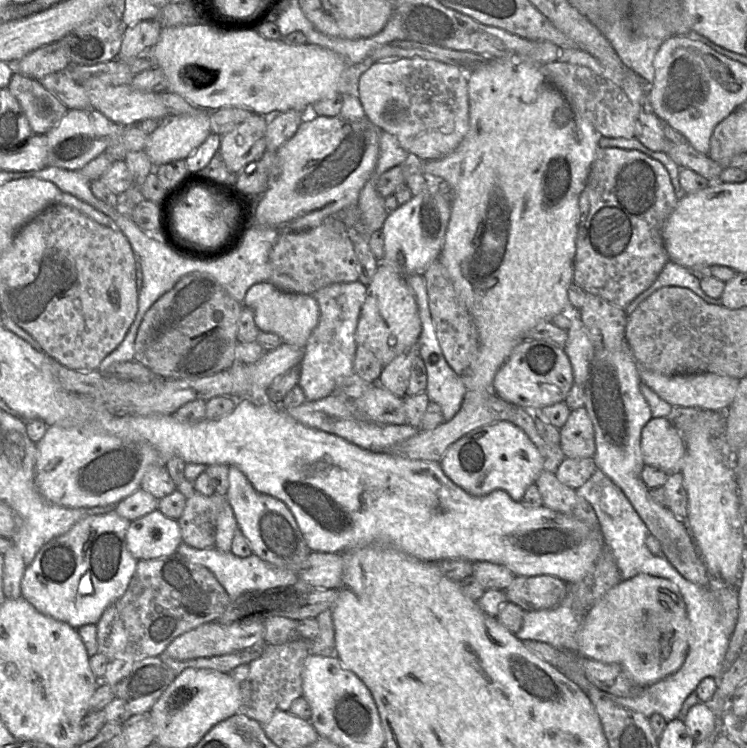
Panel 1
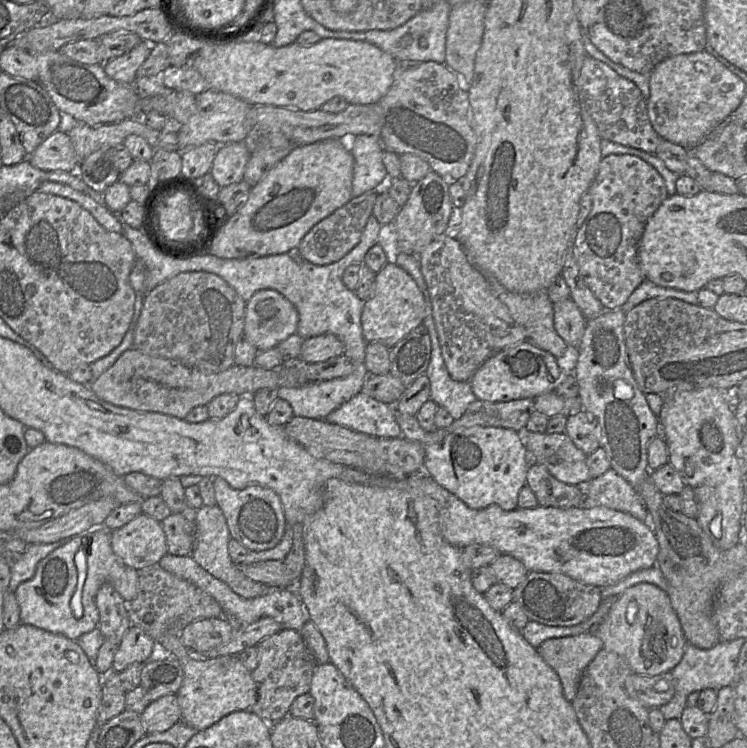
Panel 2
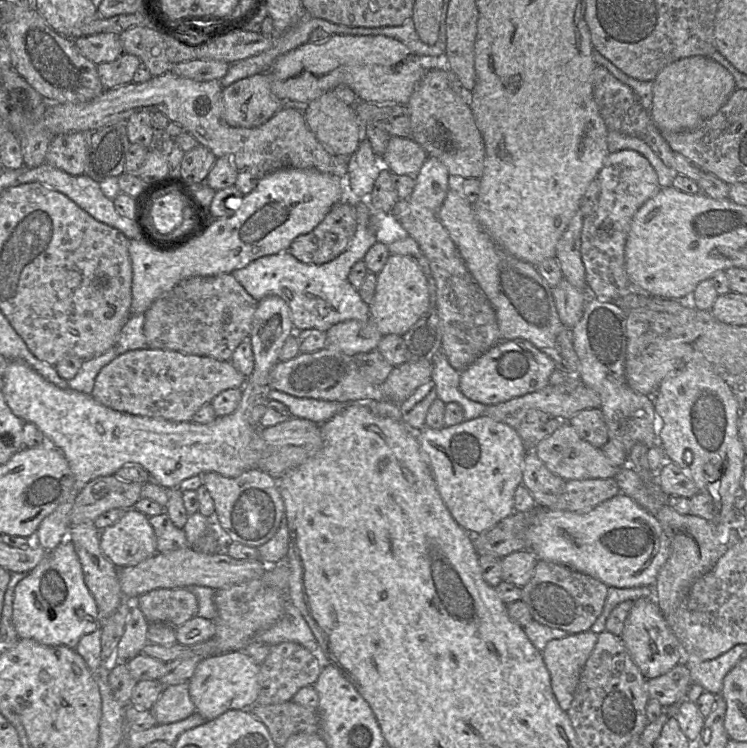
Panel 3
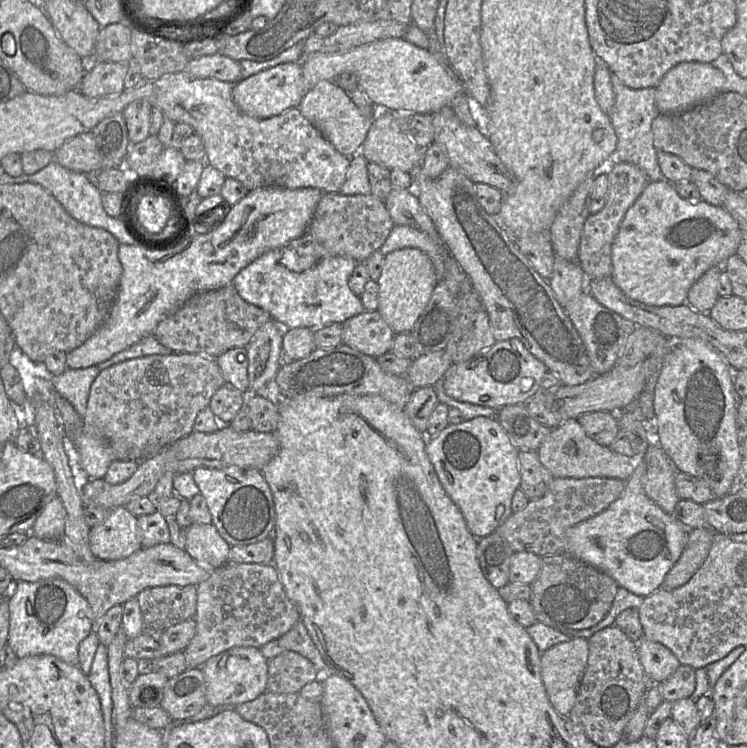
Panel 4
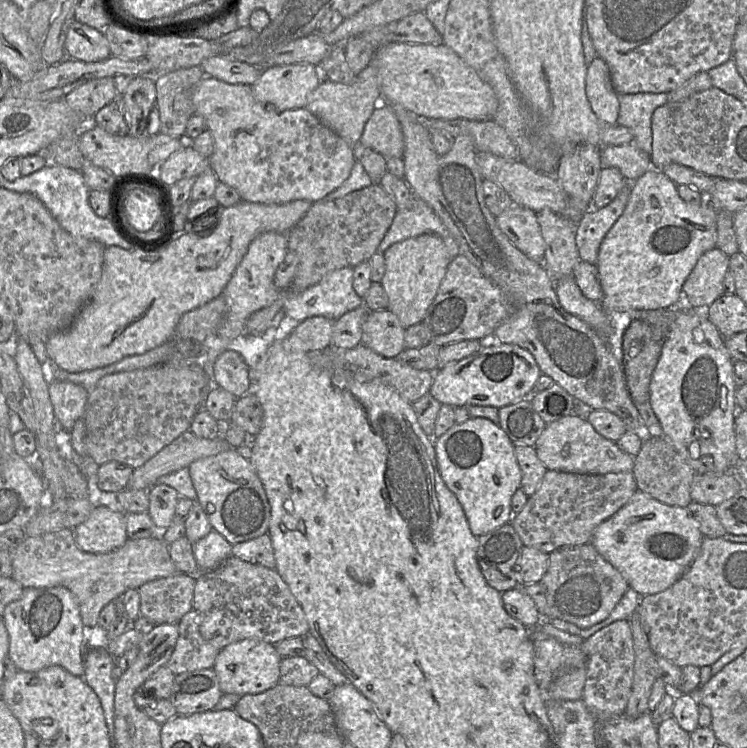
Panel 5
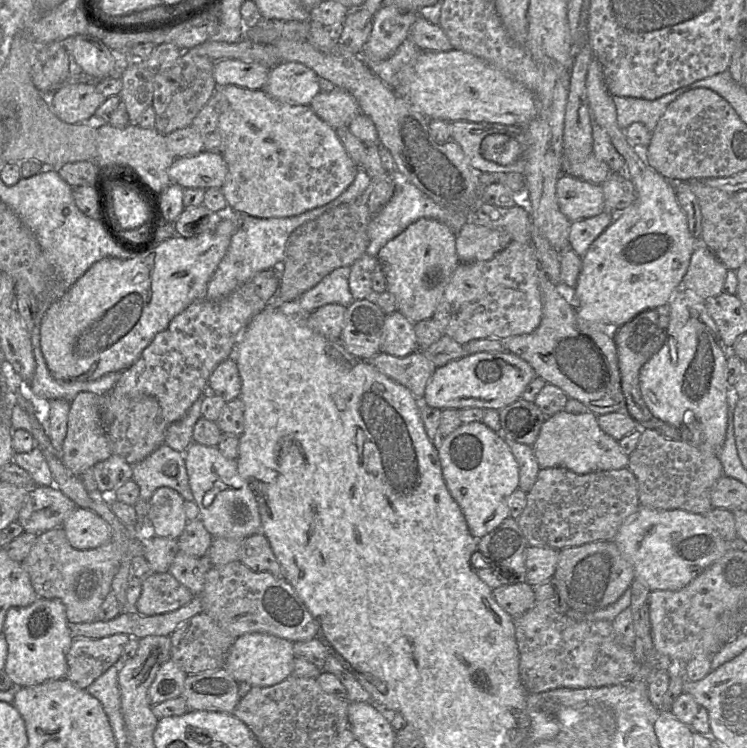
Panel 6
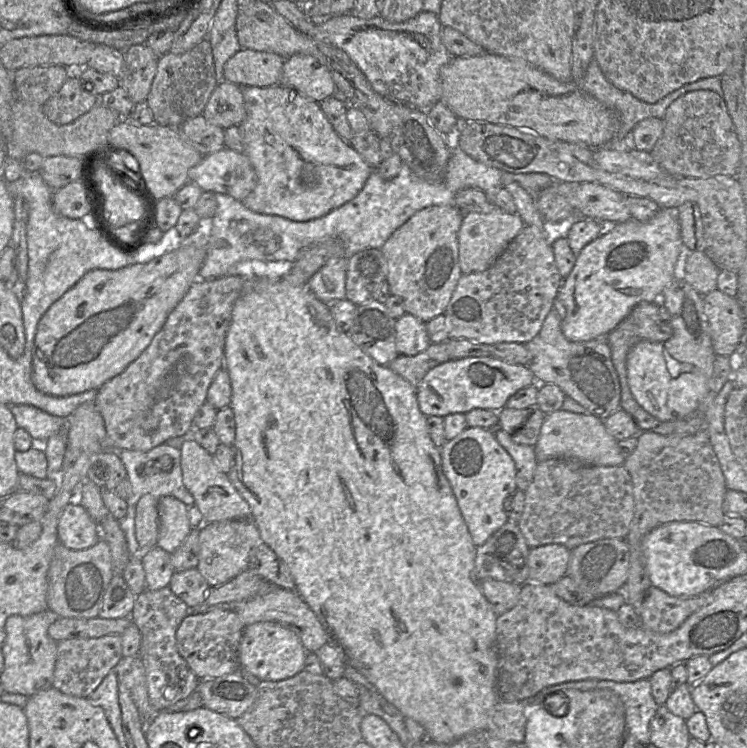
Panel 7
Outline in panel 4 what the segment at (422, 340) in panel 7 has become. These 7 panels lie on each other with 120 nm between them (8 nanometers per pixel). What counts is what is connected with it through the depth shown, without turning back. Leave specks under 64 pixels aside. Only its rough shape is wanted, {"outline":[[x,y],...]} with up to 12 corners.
{"outline":[[378,310],[342,323],[342,344],[374,358],[394,336]]}

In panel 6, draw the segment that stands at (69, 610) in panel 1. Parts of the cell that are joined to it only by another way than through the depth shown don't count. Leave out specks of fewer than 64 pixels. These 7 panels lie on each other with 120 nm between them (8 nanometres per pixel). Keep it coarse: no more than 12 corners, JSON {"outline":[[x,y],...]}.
{"outline":[[60,600],[10,608],[13,687],[66,677],[74,638]]}

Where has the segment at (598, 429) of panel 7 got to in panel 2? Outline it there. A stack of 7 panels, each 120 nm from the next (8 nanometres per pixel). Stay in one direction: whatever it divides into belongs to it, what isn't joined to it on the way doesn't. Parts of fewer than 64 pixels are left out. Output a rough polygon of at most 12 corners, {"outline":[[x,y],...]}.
{"outline":[[523,431],[530,459],[584,486],[587,455],[563,433]]}

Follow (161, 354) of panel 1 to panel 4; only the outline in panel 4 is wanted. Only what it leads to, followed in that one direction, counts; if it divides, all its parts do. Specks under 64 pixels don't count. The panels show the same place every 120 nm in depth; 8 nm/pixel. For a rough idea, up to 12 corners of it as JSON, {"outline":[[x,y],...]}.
{"outline":[[233,284],[159,322],[174,353],[217,358],[271,319]]}

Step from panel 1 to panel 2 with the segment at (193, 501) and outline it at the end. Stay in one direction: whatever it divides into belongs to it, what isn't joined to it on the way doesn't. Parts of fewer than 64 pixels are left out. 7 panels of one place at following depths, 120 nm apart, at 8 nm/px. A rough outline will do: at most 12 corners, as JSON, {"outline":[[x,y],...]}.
{"outline":[[183,513],[160,523],[167,553],[191,555],[195,523]]}

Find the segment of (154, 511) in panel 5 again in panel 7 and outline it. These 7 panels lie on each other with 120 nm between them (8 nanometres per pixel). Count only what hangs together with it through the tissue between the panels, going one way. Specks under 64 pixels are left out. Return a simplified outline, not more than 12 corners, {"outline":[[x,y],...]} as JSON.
{"outline":[[159,498],[157,546],[172,554],[193,529],[188,507]]}

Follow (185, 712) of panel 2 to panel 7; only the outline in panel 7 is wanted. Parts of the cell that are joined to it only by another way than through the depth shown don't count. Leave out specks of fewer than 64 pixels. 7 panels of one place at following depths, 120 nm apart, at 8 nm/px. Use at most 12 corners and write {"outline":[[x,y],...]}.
{"outline":[[276,622],[245,627],[240,669],[261,681],[304,670],[298,635]]}

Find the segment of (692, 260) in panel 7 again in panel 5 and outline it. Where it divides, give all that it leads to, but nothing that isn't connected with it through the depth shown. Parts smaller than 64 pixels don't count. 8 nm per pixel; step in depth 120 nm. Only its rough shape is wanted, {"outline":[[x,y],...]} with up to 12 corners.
{"outline":[[704,252],[682,286],[684,303],[705,310],[724,293],[729,256]]}

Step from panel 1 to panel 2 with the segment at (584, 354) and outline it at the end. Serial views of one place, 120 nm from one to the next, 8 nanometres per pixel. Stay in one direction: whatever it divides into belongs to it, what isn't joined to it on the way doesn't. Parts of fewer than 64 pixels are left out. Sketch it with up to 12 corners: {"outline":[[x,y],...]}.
{"outline":[[570,298],[554,303],[554,327],[578,348],[587,320]]}

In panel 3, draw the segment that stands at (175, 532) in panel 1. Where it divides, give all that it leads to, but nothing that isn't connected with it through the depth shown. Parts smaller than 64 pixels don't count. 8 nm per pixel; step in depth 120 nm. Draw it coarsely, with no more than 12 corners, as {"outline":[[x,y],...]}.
{"outline":[[135,508],[100,530],[118,569],[158,553],[149,517]]}

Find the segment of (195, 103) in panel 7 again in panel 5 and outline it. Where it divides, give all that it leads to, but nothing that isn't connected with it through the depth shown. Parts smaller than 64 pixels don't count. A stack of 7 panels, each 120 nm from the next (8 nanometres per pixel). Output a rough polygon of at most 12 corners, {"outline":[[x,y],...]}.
{"outline":[[200,66],[155,76],[160,133],[181,138],[195,115]]}

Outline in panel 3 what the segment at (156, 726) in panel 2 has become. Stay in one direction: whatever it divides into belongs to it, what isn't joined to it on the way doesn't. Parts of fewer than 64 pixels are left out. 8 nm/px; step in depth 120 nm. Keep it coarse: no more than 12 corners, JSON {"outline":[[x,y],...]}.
{"outline":[[189,683],[166,687],[150,709],[158,724],[196,712]]}

